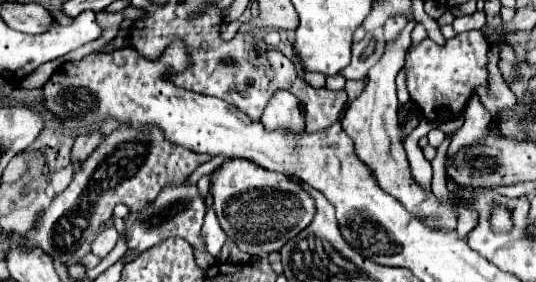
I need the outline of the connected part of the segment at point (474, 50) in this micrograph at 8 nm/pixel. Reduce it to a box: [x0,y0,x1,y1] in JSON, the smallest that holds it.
[406,30,488,122]

